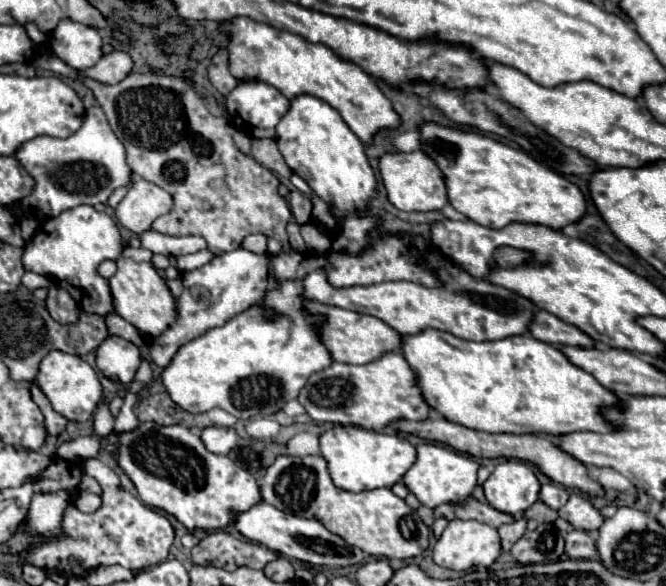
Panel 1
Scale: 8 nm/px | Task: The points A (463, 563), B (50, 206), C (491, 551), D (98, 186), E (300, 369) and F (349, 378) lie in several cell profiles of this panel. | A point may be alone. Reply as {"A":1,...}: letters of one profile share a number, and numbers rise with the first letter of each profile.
{"A":1,"B":2,"C":1,"D":2,"E":3,"F":4}

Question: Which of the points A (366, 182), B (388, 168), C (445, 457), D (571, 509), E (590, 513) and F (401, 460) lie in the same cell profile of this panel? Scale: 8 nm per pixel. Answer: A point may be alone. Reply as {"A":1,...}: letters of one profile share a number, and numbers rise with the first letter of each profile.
{"A":1,"B":2,"C":3,"D":4,"E":4,"F":5}

